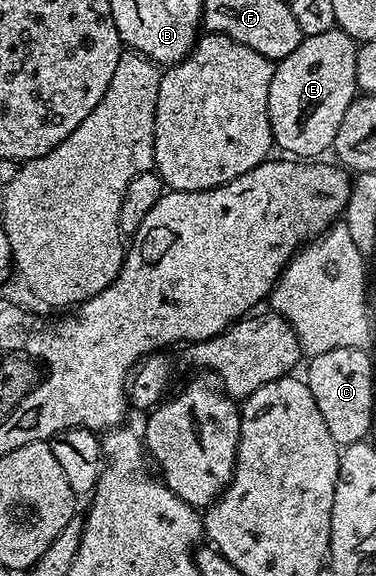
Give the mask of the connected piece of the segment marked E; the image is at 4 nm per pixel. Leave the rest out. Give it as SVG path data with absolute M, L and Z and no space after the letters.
M331 28L326 30L326 34L314 34L313 36L305 36L304 41L298 46L298 50L294 50L294 54L290 54L285 60L279 61L274 70L274 78L270 82L270 98L268 99L268 117L270 118L270 130L272 131L272 143L277 149L281 148L281 153L287 154L292 158L320 158L324 151L331 149L336 142L338 134L338 126L342 126L342 118L346 114L346 110L352 104L358 95L356 87L356 79L354 78L354 58L358 44L351 36L347 36L345 32L339 28Z

